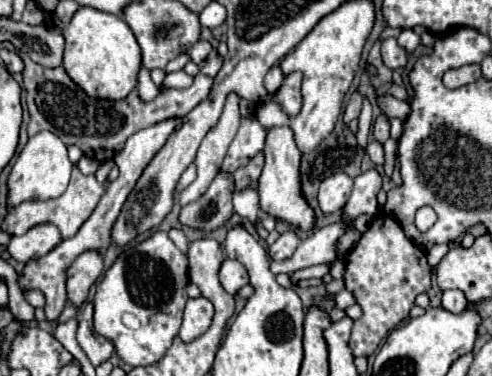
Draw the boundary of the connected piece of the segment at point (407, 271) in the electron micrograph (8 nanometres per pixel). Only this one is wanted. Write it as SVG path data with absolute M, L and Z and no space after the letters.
M388 214L372 220L370 228L362 234L360 244L350 252L346 260L346 288L352 290L356 302L362 306L364 314L354 322L350 336L350 350L354 356L370 356L402 320L408 318L414 298L430 290L432 272L426 262L422 248L412 244L400 224Z

